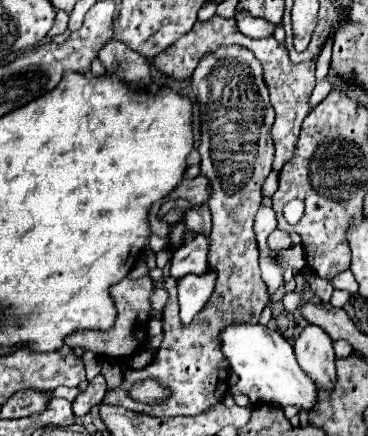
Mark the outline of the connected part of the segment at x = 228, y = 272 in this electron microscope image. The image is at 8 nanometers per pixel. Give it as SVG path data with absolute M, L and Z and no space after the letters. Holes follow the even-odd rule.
M222 46L218 52L206 54L200 62L198 68L192 74L192 86L200 104L202 112L202 140L200 140L200 158L202 158L202 174L210 180L212 194L208 200L208 206L212 210L212 246L210 246L210 270L216 276L216 286L202 308L198 316L188 326L180 324L178 316L178 302L176 302L176 280L166 276L164 278L164 288L170 294L170 300L166 304L166 310L162 314L164 320L164 340L150 366L140 370L130 370L126 378L122 380L122 386L106 393L102 403L112 404L147 415L158 417L172 417L182 414L182 416L198 416L202 412L208 412L216 404L220 404L228 392L228 372L230 364L220 352L220 340L218 340L218 330L230 322L252 322L256 324L260 320L260 312L264 304L268 302L266 294L266 284L260 278L260 266L258 266L258 246L256 246L256 236L252 230L254 216L258 212L258 206L262 202L262 184L272 172L272 160L274 160L274 142L272 142L272 124L274 124L274 108L268 98L268 88L262 76L262 64L254 58L254 54L248 48L242 46ZM144 380L156 380L162 386L170 390L170 396L159 404L143 404L131 399L129 392L131 387Z

